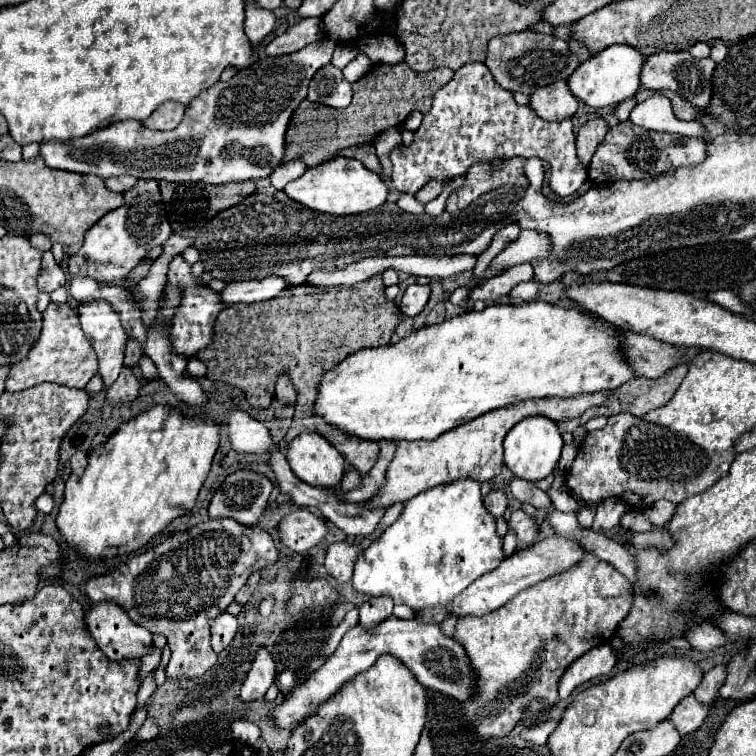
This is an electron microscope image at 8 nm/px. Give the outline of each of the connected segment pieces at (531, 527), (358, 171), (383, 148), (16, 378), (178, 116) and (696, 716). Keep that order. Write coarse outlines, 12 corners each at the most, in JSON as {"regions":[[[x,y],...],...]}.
{"regions":[[[515,510],[509,528],[521,546],[535,540],[539,526],[525,512]],[[337,156],[283,190],[333,216],[379,208],[389,188],[359,160]],[[391,128],[381,132],[375,148],[381,156],[387,156],[401,146],[401,130]],[[51,302],[7,392],[85,388],[97,356],[71,304]],[[165,102],[143,124],[173,130],[185,116],[183,104]],[[691,694],[671,712],[669,720],[679,734],[703,724],[709,706]]]}

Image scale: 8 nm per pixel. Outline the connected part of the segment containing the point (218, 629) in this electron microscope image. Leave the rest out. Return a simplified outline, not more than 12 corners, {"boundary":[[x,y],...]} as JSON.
{"boundary":[[229,612],[211,624],[215,652],[225,650],[237,632],[237,618]]}

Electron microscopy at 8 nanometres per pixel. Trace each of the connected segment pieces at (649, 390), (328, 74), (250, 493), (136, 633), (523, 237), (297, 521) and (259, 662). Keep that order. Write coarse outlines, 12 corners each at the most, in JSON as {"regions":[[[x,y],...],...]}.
{"regions":[[[681,364],[659,380],[631,378],[611,392],[607,406],[559,422],[573,432],[595,416],[643,416],[665,406],[687,374]],[[327,64],[311,78],[307,100],[351,104],[349,82]],[[255,472],[225,478],[209,504],[211,518],[255,526],[273,484]],[[95,604],[85,622],[109,660],[139,660],[153,634],[117,604]],[[521,230],[509,248],[489,266],[507,270],[551,256],[551,240],[535,230]],[[295,508],[277,528],[283,544],[305,552],[327,536],[327,520]],[[261,648],[241,686],[241,700],[261,700],[275,678],[275,662]]]}

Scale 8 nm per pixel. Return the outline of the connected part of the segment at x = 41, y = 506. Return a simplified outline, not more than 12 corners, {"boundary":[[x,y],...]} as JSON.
{"boundary":[[43,493],[35,501],[36,510],[49,514],[54,507],[53,497]]}

